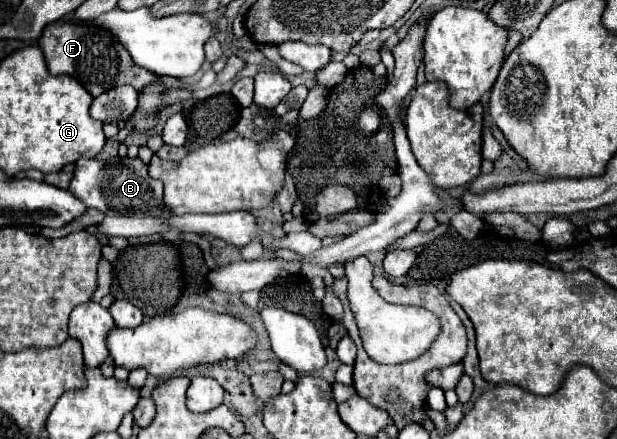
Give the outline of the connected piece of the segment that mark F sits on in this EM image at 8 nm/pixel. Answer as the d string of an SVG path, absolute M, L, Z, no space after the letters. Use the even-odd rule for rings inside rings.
M61 18L43 30L37 44L45 56L51 74L69 74L77 78L93 98L113 86L131 84L135 90L141 90L147 84L157 82L157 78L149 70L137 66L131 60L131 54L121 46L121 42L117 40L117 36L113 36L113 32L97 24Z

